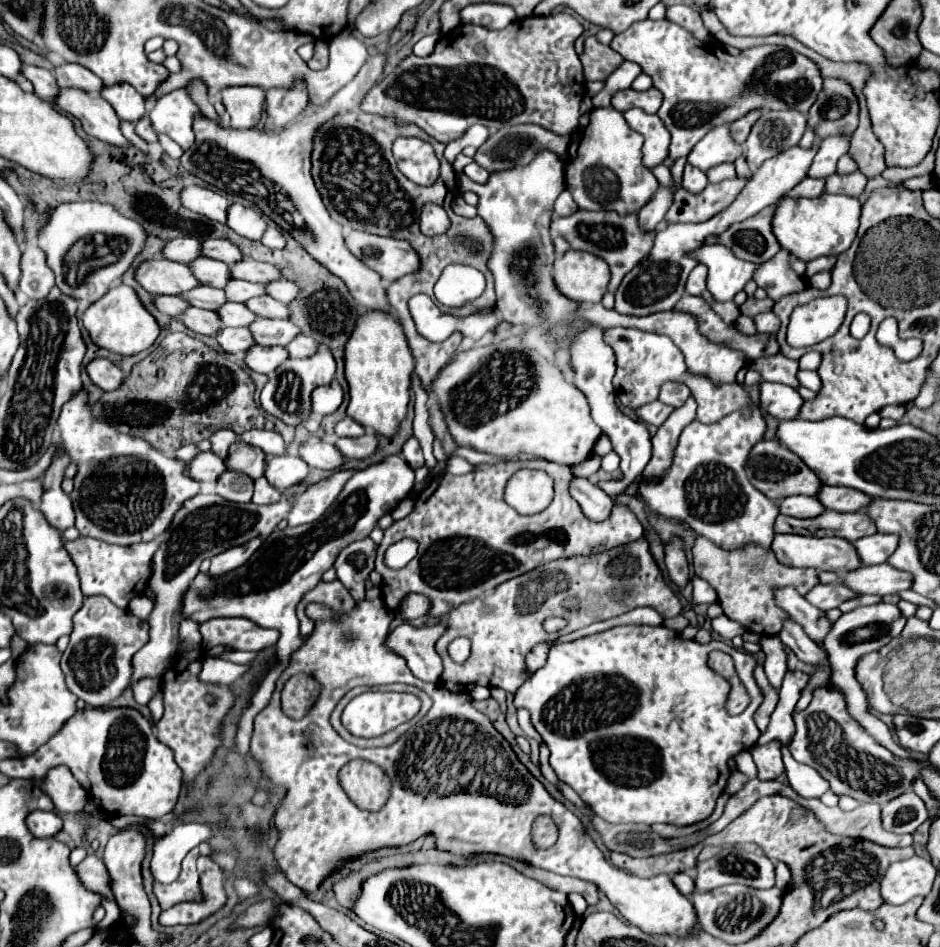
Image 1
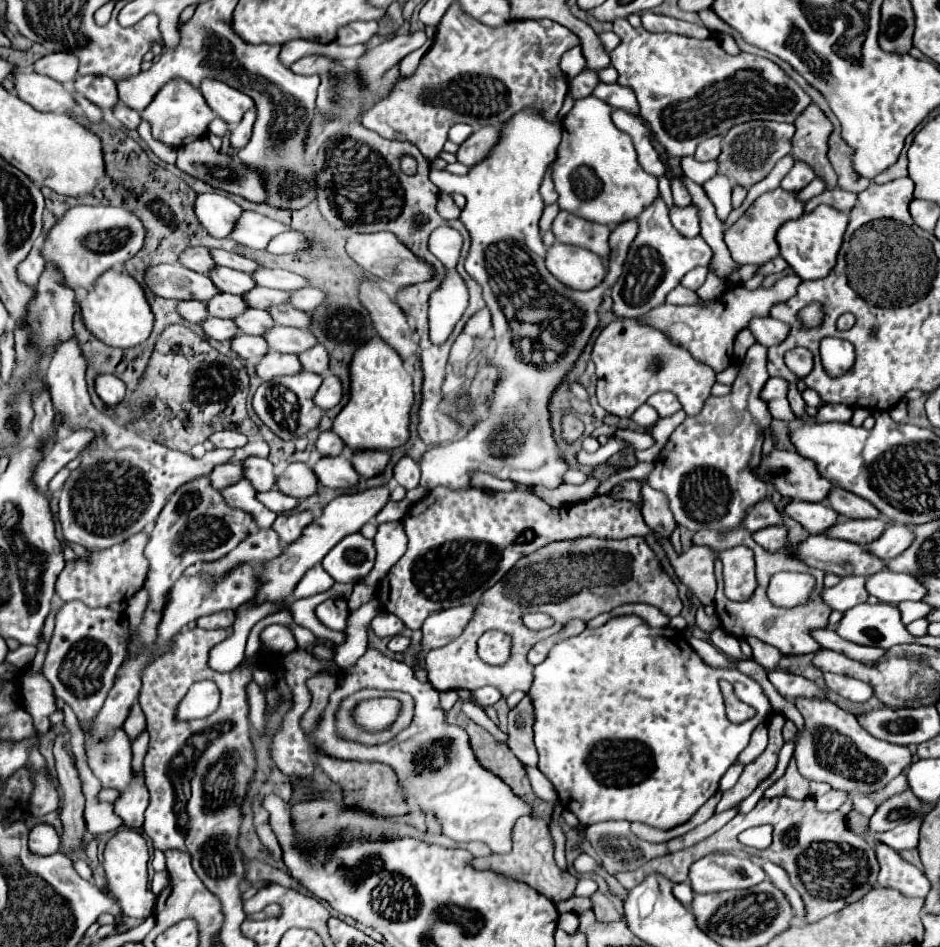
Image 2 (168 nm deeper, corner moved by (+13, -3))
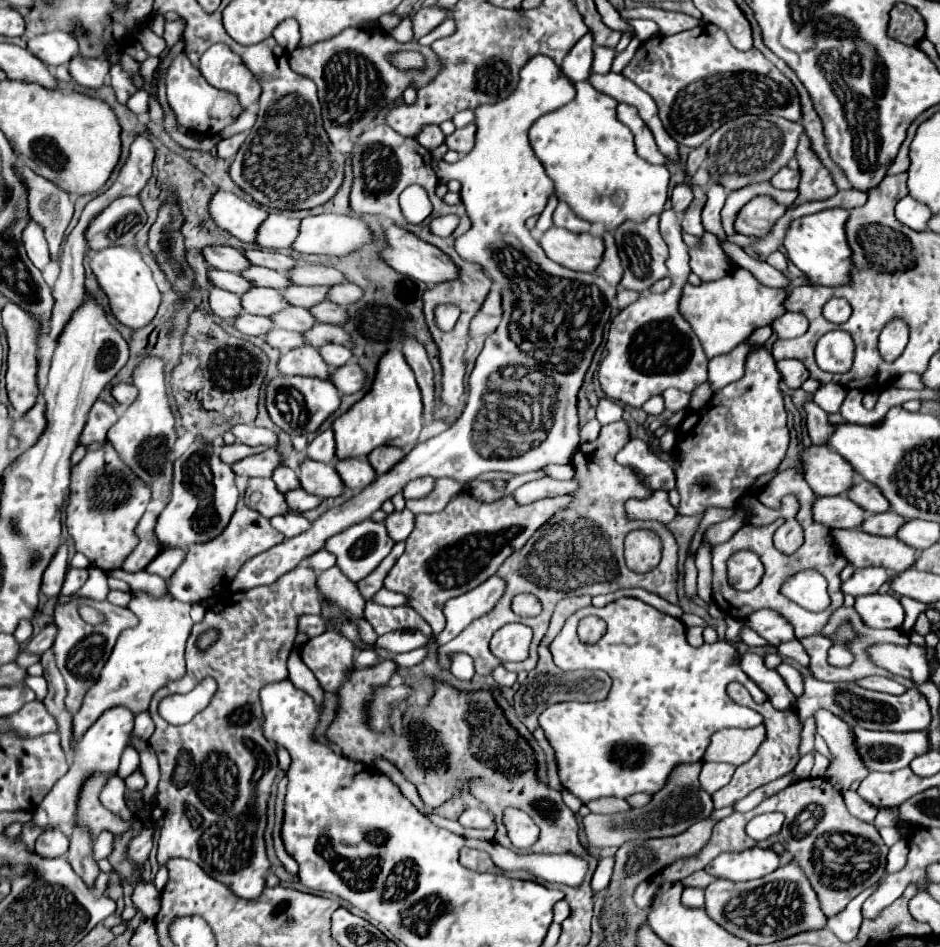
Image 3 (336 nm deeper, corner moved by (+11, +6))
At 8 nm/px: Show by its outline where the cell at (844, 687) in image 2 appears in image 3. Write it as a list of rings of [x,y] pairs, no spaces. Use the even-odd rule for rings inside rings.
[[[871,676],[865,680],[859,680],[859,684],[863,684],[869,690],[879,690],[879,692],[887,692],[887,694],[901,694],[907,688],[899,682],[895,682],[893,678],[885,678],[885,676]]]

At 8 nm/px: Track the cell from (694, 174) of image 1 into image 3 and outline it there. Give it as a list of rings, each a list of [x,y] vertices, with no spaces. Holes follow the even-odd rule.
[[[679,184],[679,186],[675,186],[675,190],[673,190],[673,194],[671,194],[671,202],[673,202],[673,210],[675,212],[685,212],[687,208],[689,208],[689,204],[693,202],[693,192],[691,192],[691,188],[687,186],[687,184]]]

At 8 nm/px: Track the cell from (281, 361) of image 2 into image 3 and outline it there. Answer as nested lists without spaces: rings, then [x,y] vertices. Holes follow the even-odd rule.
[[[301,346],[293,348],[279,358],[279,370],[289,376],[315,376],[321,380],[331,378],[331,366],[319,354],[319,348]]]

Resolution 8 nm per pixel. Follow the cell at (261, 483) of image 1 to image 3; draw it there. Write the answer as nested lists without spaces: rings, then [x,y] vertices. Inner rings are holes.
[[[303,488],[293,490],[293,492],[285,492],[285,496],[287,496],[287,504],[293,512],[307,512],[307,510],[313,510],[321,504],[321,498],[305,492]]]

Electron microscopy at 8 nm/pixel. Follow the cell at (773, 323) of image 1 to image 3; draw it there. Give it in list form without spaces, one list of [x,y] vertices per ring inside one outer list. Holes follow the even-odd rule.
[[[785,312],[783,316],[779,316],[777,320],[773,320],[771,328],[773,332],[779,334],[779,338],[799,338],[807,332],[807,320],[801,314],[793,314],[793,312]]]

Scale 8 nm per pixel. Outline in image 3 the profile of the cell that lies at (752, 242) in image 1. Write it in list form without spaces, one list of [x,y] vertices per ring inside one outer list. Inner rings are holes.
[[[757,196],[751,200],[737,216],[735,230],[739,234],[751,234],[757,238],[763,238],[771,232],[773,224],[787,212],[787,206],[777,204],[775,200],[769,200],[765,196]]]

